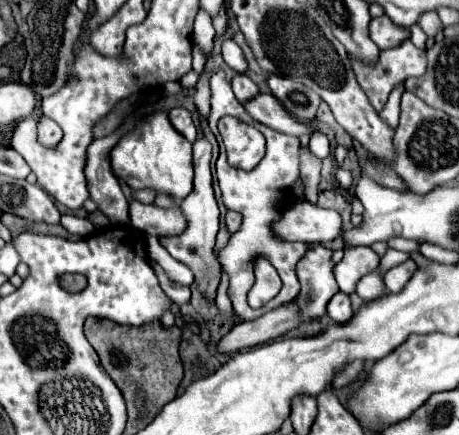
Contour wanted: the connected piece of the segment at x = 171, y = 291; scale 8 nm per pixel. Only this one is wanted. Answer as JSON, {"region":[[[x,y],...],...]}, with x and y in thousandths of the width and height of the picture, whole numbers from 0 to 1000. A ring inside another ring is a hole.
{"region":[[[329,598],[329,616],[338,621],[338,634],[346,639],[346,657],[355,662],[355,671],[381,694],[381,699],[407,699],[412,694],[412,685],[416,685],[416,667],[412,667],[412,657],[394,657],[394,653],[381,653],[381,648],[373,648],[368,639],[364,639],[364,630],[355,625],[355,616],[342,607],[342,602],[333,602]]]}

